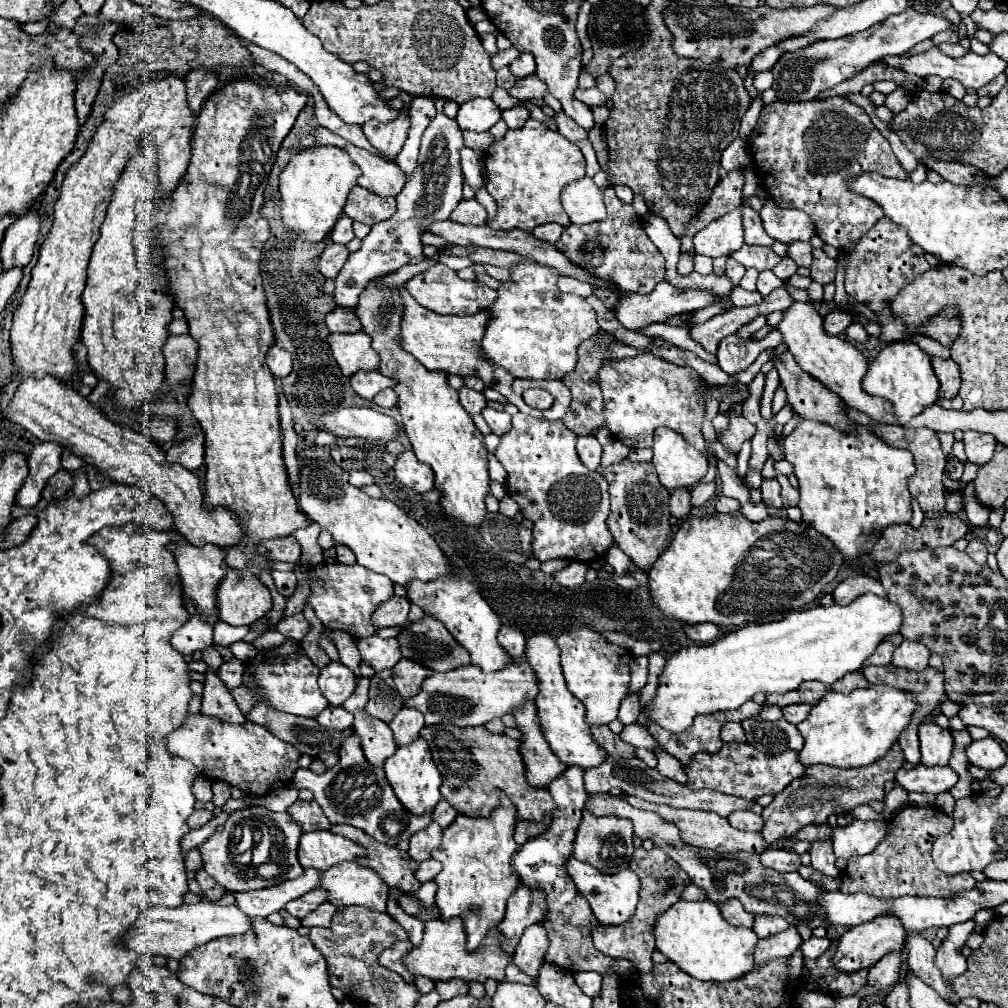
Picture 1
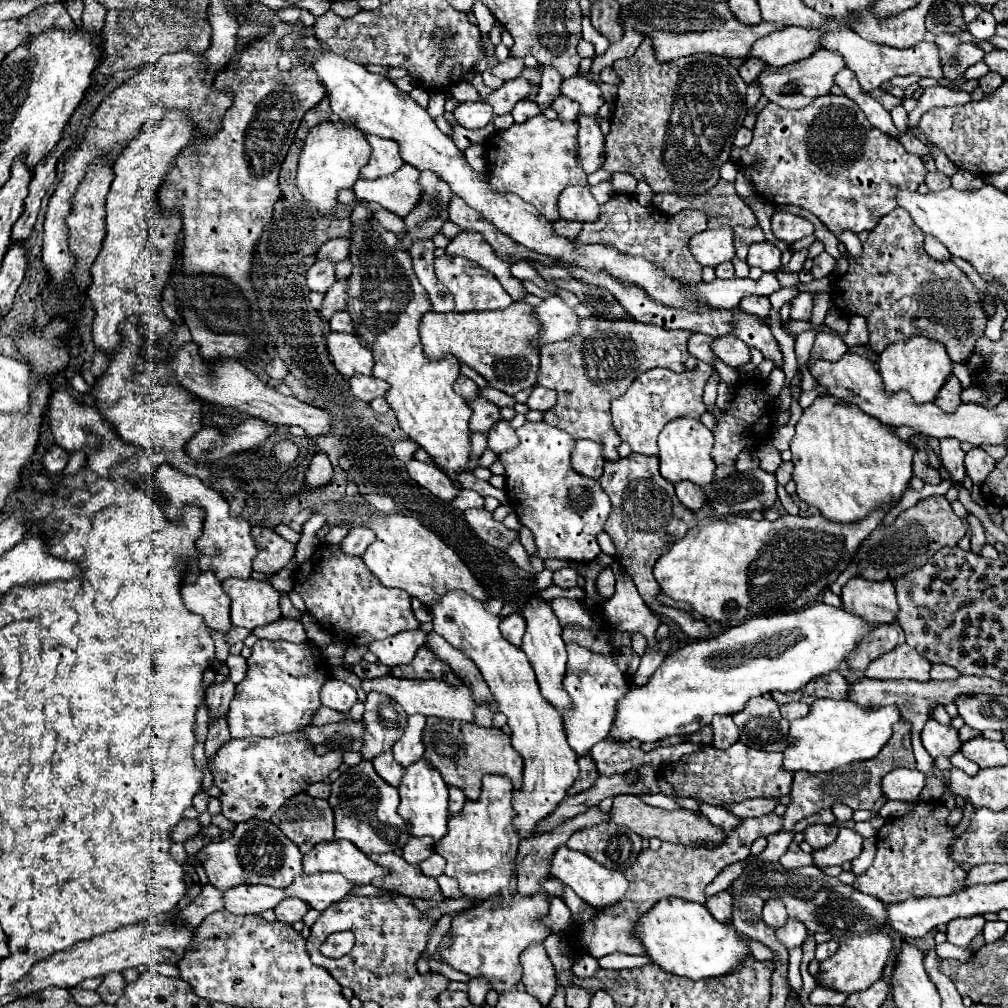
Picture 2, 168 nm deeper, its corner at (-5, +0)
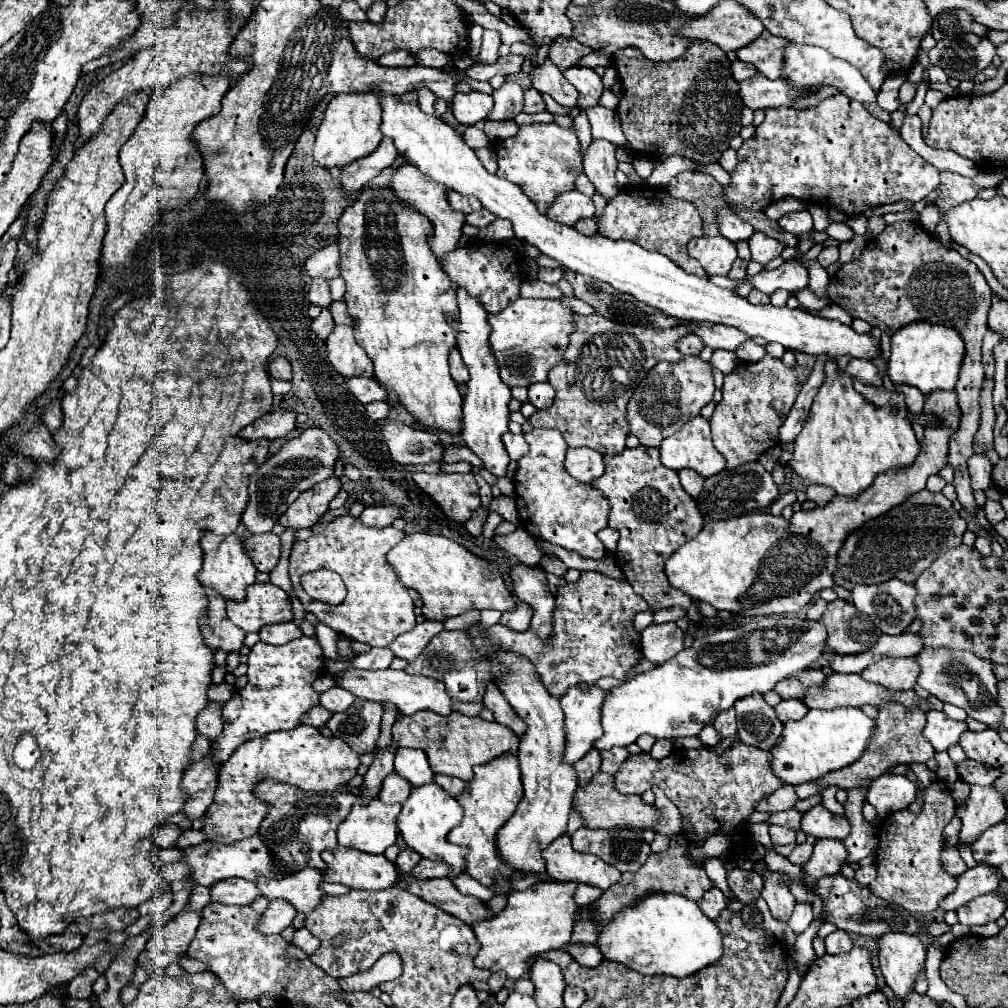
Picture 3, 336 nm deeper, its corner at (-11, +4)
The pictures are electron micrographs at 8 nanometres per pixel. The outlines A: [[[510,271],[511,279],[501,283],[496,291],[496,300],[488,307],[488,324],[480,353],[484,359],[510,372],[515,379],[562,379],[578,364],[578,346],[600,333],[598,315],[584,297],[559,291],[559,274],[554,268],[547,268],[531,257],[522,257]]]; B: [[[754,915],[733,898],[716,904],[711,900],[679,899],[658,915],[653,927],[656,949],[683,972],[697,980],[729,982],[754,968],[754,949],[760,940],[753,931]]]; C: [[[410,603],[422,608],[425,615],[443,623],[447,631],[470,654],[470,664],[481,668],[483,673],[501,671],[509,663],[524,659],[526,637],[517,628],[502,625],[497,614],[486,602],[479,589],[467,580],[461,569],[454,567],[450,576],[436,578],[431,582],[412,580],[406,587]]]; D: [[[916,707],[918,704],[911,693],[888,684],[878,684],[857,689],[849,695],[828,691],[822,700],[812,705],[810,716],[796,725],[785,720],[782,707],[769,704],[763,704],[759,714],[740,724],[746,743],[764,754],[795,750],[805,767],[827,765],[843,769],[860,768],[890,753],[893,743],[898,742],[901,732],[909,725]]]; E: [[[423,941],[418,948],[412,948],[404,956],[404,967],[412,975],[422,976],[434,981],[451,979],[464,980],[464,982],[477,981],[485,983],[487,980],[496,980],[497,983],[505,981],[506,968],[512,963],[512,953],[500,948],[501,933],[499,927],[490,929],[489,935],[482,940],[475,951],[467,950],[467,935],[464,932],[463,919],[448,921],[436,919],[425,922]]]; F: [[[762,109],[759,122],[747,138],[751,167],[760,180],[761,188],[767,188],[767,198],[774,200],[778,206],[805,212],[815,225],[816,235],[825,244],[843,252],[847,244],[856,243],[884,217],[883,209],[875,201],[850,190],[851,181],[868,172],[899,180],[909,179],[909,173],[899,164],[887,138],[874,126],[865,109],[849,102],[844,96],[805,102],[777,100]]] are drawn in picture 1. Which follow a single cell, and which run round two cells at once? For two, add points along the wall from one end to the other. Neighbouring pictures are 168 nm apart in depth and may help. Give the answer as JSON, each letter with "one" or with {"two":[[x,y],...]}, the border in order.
{"A":"one","B":{"two":[[718,905],[720,915],[726,921],[733,925],[751,928]]},"C":{"two":[[501,624],[497,633],[498,643],[515,661]]},"D":{"two":[[796,725],[795,727],[803,741],[801,749],[797,752]]},"E":"one","F":"one"}

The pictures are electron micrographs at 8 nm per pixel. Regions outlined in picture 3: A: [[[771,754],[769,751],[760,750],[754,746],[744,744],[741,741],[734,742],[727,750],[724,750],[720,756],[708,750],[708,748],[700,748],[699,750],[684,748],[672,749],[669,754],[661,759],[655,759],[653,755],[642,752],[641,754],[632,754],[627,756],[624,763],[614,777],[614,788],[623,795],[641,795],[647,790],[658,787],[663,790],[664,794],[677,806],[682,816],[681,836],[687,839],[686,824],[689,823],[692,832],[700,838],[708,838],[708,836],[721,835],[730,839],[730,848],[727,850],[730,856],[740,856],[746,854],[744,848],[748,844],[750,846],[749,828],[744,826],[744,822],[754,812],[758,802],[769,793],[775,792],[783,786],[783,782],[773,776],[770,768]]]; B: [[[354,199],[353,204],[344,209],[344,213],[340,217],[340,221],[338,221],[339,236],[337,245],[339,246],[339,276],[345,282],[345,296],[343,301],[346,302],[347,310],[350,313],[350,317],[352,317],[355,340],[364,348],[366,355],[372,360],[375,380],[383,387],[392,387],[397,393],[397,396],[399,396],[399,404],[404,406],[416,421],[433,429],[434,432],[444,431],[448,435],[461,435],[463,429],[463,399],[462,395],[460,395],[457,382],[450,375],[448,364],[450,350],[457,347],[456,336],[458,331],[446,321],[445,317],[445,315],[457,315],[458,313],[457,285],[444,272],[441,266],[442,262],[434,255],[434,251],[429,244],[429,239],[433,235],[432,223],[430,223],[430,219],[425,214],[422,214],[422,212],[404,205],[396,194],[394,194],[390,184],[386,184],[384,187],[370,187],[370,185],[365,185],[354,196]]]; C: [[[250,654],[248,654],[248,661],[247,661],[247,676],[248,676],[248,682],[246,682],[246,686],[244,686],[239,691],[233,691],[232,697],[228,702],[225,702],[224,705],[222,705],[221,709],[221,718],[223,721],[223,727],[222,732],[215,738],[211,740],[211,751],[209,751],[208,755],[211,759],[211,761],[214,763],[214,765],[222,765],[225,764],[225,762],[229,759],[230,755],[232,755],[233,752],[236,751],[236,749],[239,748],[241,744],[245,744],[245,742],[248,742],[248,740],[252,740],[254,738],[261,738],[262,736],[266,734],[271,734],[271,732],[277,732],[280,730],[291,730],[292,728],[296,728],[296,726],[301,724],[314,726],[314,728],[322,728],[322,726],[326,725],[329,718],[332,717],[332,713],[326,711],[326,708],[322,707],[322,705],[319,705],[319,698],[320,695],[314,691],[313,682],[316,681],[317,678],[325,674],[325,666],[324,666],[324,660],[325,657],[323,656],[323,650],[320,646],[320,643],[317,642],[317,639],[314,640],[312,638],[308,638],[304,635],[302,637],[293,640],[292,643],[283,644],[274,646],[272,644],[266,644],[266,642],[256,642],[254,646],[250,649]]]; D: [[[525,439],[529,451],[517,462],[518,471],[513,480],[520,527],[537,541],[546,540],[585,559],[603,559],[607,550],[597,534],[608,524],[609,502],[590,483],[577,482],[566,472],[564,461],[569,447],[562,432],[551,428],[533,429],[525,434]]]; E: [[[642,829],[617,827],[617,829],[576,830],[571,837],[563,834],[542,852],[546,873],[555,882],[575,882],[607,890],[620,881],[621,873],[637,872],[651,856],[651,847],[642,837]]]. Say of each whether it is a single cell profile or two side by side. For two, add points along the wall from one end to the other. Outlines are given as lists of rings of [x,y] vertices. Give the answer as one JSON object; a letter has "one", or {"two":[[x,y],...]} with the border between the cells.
{"A":"one","B":"one","C":{"two":[[318,705],[314,705],[309,709],[299,719],[301,722]]},"D":"one","E":{"two":[[571,837],[571,845],[578,852],[597,855],[605,863],[613,865],[620,873]]}}

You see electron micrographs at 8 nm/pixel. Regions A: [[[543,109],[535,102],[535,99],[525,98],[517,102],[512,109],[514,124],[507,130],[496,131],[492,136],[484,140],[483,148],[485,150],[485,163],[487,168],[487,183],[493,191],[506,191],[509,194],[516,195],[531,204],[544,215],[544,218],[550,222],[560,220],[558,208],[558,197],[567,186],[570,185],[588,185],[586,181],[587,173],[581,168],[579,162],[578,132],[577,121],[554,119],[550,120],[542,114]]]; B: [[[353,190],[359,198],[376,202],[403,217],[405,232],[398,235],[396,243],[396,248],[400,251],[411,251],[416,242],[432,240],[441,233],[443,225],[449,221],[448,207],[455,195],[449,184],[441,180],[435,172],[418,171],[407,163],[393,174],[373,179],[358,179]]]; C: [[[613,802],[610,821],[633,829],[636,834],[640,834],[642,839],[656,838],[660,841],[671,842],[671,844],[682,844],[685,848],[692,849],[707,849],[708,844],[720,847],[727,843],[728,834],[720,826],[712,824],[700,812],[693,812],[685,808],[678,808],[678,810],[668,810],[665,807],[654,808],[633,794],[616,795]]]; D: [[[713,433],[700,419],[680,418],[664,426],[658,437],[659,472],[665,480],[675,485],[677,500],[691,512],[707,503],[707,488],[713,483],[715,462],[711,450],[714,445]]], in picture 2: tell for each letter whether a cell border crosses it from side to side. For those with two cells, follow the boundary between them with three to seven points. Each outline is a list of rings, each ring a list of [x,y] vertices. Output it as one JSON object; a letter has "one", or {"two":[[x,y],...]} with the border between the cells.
{"A":{"two":[[541,114],[539,113],[531,118],[514,123]]},"B":{"two":[[420,171],[416,181],[419,186],[419,195],[409,212],[403,217]]},"C":"one","D":{"two":[[674,484],[687,480],[706,488]]}}

